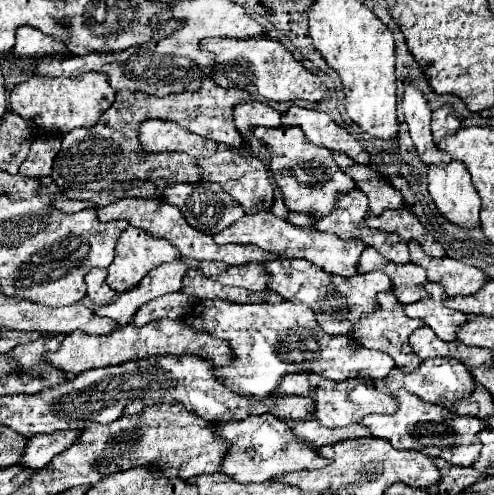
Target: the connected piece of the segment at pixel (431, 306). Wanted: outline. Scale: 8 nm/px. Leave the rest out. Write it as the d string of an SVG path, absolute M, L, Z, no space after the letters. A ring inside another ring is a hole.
M428 283L428 293L430 295L424 297L424 301L406 305L406 315L422 319L442 341L456 341L460 327L468 321L468 315L444 305L446 297L442 285Z

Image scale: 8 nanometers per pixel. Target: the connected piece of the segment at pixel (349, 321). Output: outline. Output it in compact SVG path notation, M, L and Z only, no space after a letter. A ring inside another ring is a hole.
M304 259L266 261L266 269L272 275L272 285L268 287L280 293L286 301L306 303L308 307L312 307L318 325L322 327L322 331L330 335L350 335L354 325L358 325L358 321L364 315L378 311L376 295L380 291L392 291L392 281L380 271L370 271L356 277L342 277L342 275L326 273L324 269Z

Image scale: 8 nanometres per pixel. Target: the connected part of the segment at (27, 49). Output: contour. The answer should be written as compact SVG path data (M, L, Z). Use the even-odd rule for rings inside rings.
M20 27L16 31L16 45L14 45L14 55L18 59L40 59L46 55L58 55L58 53L66 53L66 47L62 41L52 39L44 33L40 33L34 27Z

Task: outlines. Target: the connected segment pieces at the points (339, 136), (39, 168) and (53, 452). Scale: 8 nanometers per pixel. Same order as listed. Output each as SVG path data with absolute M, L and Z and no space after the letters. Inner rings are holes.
M290 107L288 113L282 117L282 127L292 127L292 125L300 127L310 143L332 151L342 151L356 163L370 165L368 151L346 129L336 125L330 119L330 115L314 109Z
M60 137L36 139L30 147L28 157L20 165L20 175L38 177L38 179L48 177L52 173L52 163L58 151L60 151Z
M66 429L54 431L50 435L34 435L32 439L28 439L20 463L28 465L30 469L42 469L44 465L48 465L48 461L52 461L52 457L64 453L64 449L68 449L68 445L72 445L72 441L80 437L80 433L82 429Z

